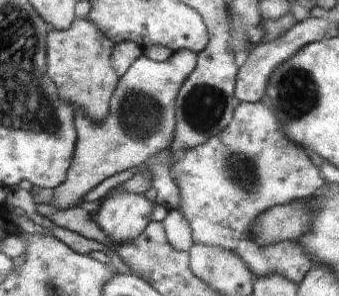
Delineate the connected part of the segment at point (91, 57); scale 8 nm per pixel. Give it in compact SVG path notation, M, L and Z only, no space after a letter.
M79 18L69 29L50 31L46 72L57 86L60 100L69 102L75 112L81 110L95 121L104 120L121 79L112 66L114 45L112 39L89 19Z

